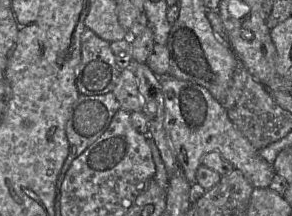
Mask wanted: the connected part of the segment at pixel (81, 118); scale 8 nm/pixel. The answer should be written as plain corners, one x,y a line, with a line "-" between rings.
112,92
102,95
79,94
67,117
65,132
69,151
57,179
58,189
72,161
99,139
120,108

